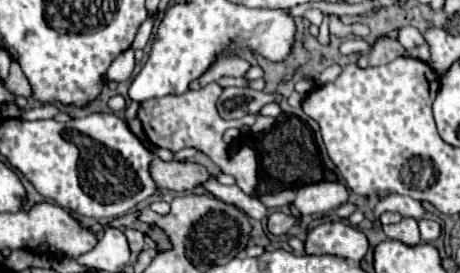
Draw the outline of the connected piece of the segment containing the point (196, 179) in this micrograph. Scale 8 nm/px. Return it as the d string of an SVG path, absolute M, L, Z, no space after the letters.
M157 156L151 160L149 172L151 172L151 178L155 180L157 188L161 188L161 190L167 188L167 190L175 190L175 192L191 190L193 186L197 186L199 182L205 182L211 176L203 166L199 166L195 162L187 162L187 160L163 162Z

